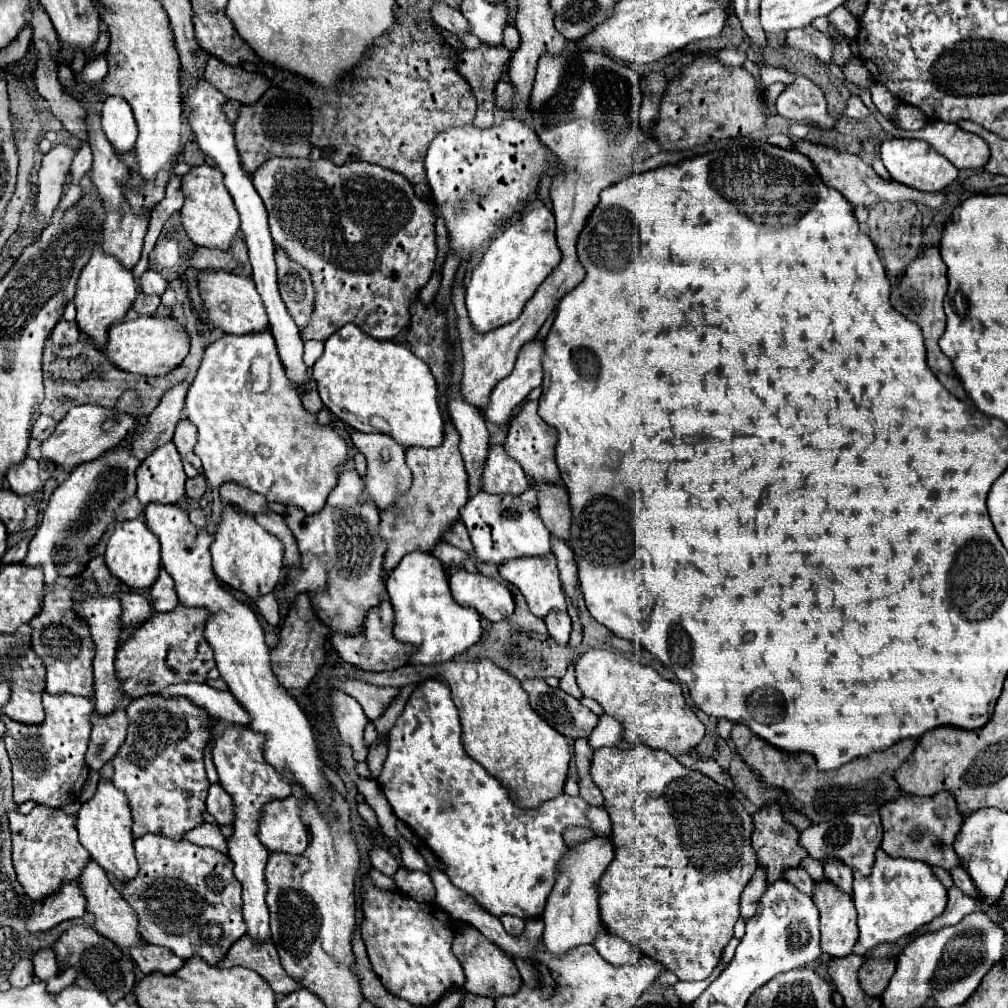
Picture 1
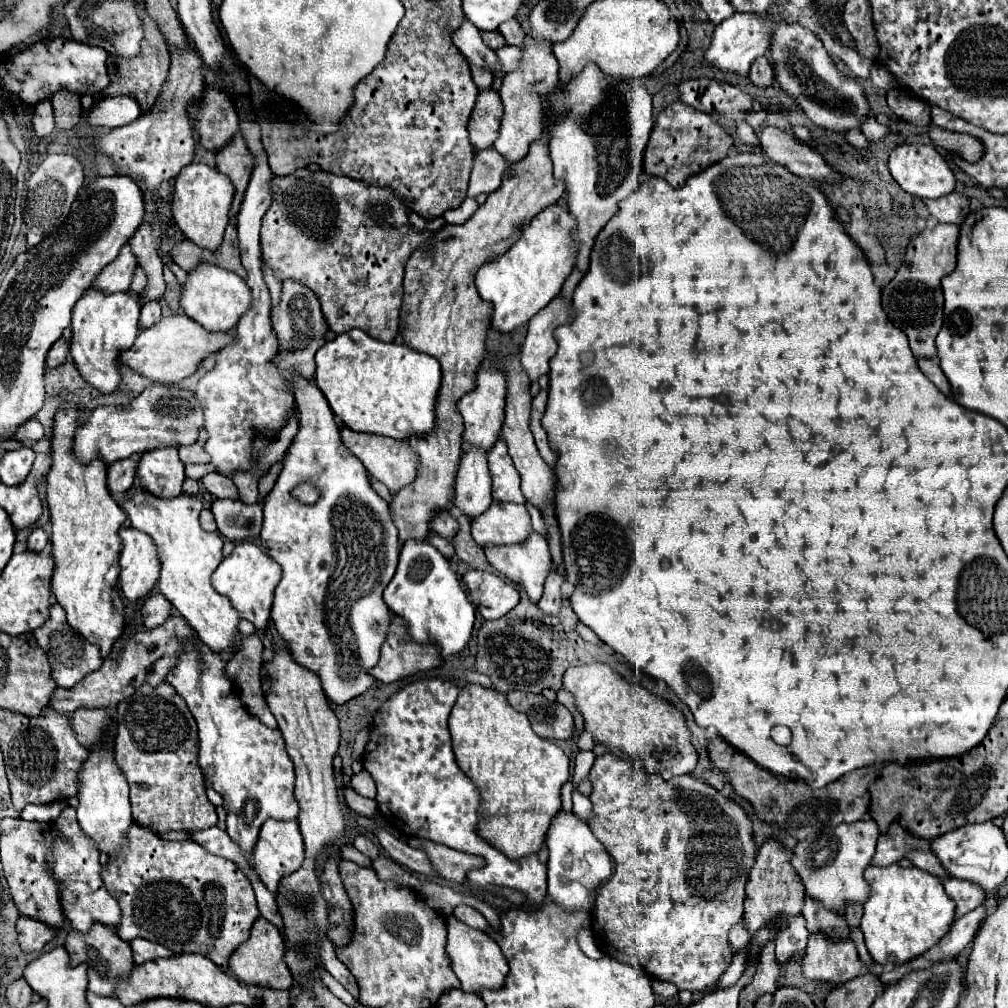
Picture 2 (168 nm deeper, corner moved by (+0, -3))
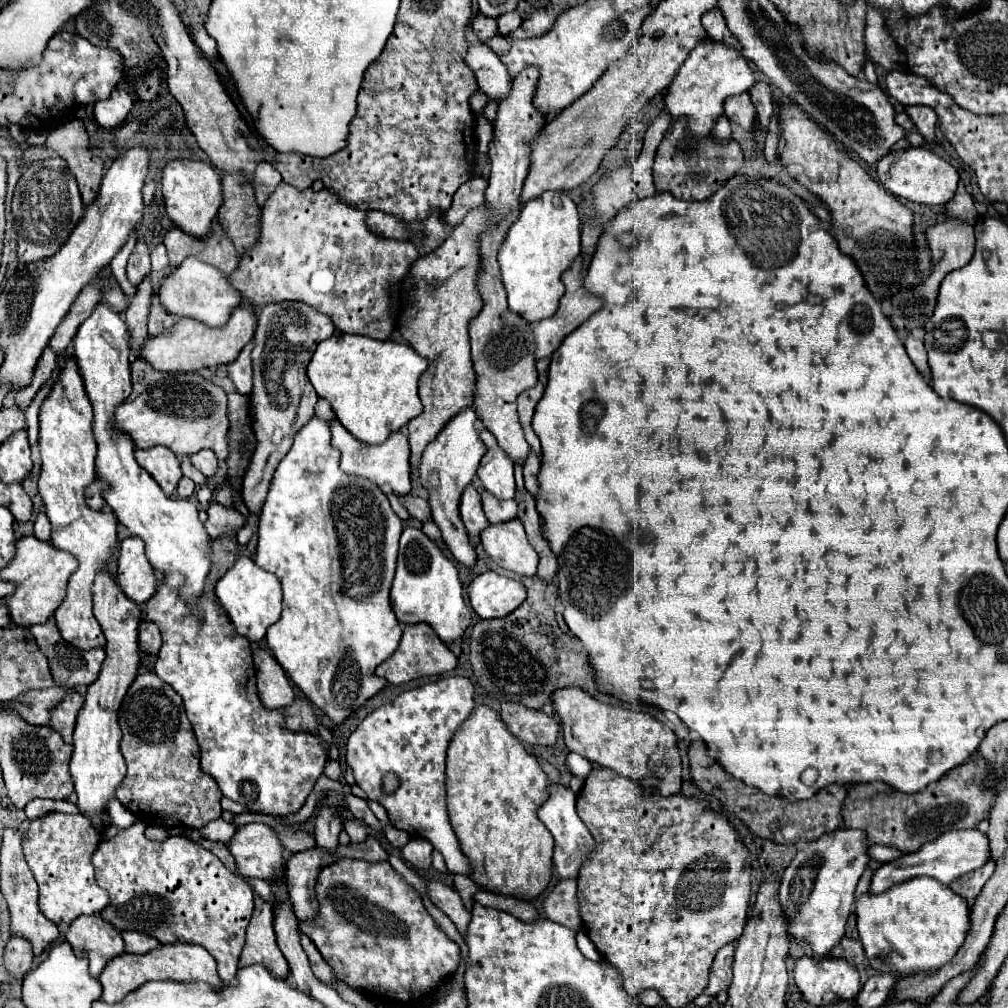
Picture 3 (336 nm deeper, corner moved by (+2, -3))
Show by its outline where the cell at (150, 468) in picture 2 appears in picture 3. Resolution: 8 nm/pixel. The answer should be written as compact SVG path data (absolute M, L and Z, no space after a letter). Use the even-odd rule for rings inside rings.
M157 446L151 450L135 450L135 460L151 474L151 478L155 478L165 496L177 496L177 482L183 474L179 468L179 458L171 450L167 450L165 446Z

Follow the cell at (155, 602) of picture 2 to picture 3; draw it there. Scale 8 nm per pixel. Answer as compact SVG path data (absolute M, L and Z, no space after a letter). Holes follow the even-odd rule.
M141 622L139 624L139 644L141 650L147 654L157 654L161 648L161 632L157 628L157 624L153 622Z

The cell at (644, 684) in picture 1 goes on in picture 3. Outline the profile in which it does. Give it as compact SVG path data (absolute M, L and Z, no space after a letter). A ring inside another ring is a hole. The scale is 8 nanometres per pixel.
M559 688L553 696L553 706L563 724L565 746L571 752L585 756L591 762L607 766L621 776L639 780L643 786L657 786L659 794L671 796L681 790L683 766L677 736L663 722L645 712L631 712L623 706L601 702L583 692L583 688Z

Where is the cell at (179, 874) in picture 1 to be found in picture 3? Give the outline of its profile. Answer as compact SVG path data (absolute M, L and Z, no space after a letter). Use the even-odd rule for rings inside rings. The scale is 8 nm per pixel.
M135 822L133 826L125 828L125 830L119 830L111 840L103 840L97 848L97 852L93 854L93 866L95 866L95 878L97 878L97 884L101 888L105 888L109 892L109 906L101 912L101 918L103 920L109 920L111 926L115 926L119 932L125 932L125 930L135 930L135 932L143 932L143 934L149 934L149 936L155 936L161 944L165 946L171 946L171 944L197 944L197 946L203 946L215 960L217 960L217 972L219 972L219 978L227 984L235 972L237 972L237 960L239 960L239 954L241 954L241 948L245 944L245 928L251 920L251 912L253 912L253 890L249 888L247 880L229 872L223 862L209 850L205 850L201 844L197 842L191 842L187 840L185 836L169 836L165 842L153 842L149 838L145 838L145 824L143 822Z

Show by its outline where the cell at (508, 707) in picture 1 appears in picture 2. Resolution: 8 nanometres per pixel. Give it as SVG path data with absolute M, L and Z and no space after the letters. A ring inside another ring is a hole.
M479 684L463 686L451 716L449 732L459 768L473 780L481 798L477 832L511 860L537 854L551 818L561 810L561 786L569 780L569 758L553 742L539 738L525 714L511 708L503 694Z

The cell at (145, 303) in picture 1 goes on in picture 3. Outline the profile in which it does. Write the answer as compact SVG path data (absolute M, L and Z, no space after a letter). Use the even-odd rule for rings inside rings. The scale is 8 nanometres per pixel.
M155 296L151 312L149 312L149 336L157 336L157 334L161 334L163 330L167 330L169 326L175 324L175 318L169 312L165 312L165 308L157 300L159 298Z

